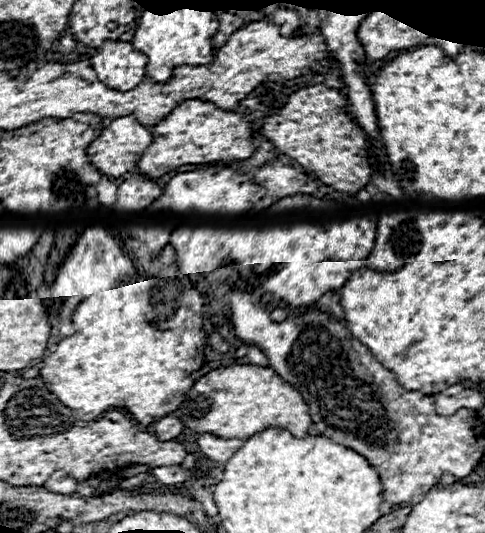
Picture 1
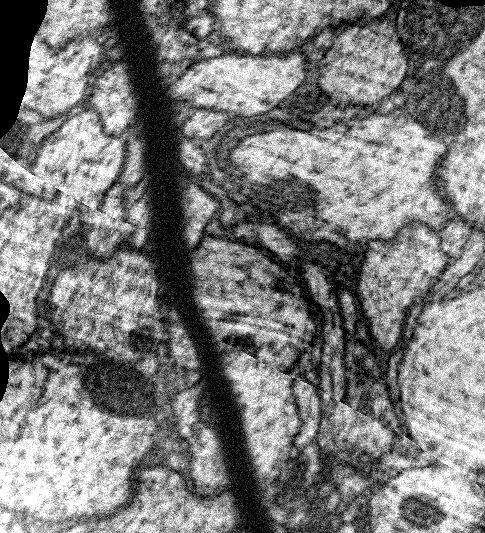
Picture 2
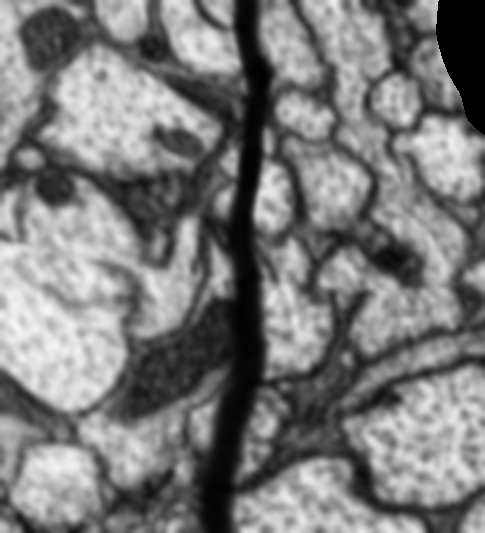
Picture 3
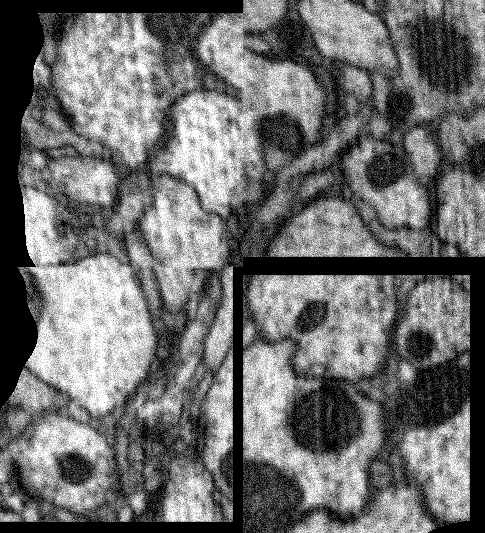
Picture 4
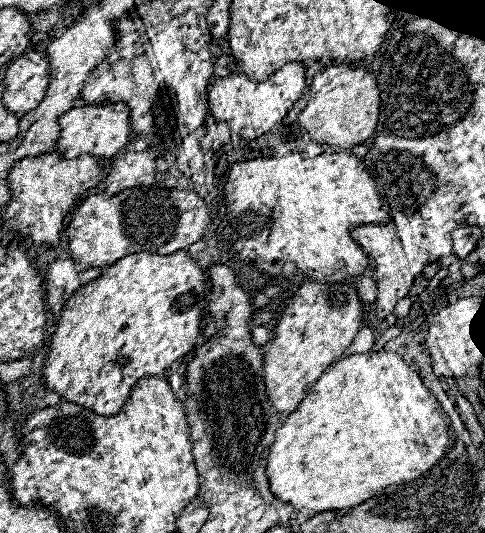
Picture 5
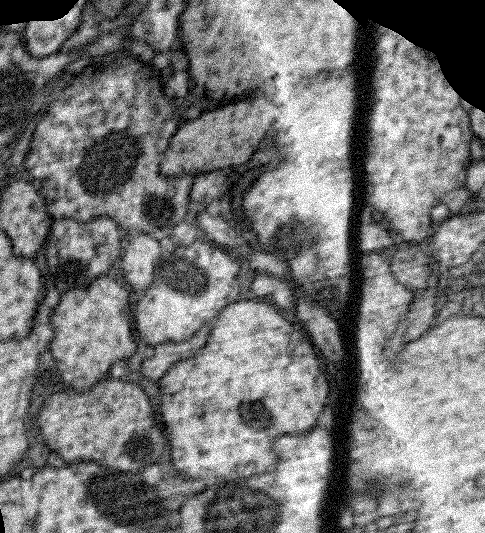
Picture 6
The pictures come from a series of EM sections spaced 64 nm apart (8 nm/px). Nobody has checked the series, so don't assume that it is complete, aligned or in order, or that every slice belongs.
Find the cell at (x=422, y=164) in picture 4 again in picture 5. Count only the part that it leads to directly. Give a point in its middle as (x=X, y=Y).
(x=134, y=169)

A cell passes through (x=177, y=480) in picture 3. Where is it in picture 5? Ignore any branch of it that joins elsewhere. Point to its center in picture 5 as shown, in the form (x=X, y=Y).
(x=193, y=515)

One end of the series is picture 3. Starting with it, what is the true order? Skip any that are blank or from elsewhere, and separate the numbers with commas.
3, 1, 5, 2, 6, 4

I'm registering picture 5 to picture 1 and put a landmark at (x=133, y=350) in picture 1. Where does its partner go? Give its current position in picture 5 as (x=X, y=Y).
(x=299, y=210)

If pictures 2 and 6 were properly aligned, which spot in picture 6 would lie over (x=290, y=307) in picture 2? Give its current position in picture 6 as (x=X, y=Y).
(x=296, y=366)

